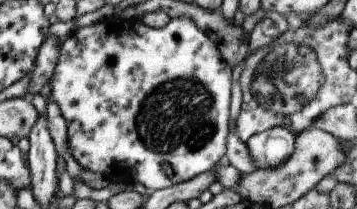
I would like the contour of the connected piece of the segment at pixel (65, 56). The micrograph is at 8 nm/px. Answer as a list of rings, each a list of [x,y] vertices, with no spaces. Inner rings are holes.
[[[189,16],[172,18],[167,26],[160,29],[145,25],[143,20],[131,23],[123,21],[121,18],[112,17],[89,26],[79,27],[66,37],[62,44],[62,55],[59,57],[55,74],[50,82],[50,95],[59,104],[65,122],[67,122],[70,152],[75,161],[80,162],[86,170],[99,172],[110,180],[140,182],[152,193],[190,181],[218,165],[219,158],[225,154],[225,138],[229,134],[231,69],[219,56],[215,42],[211,38],[207,38],[203,30],[195,24],[195,20]]]

